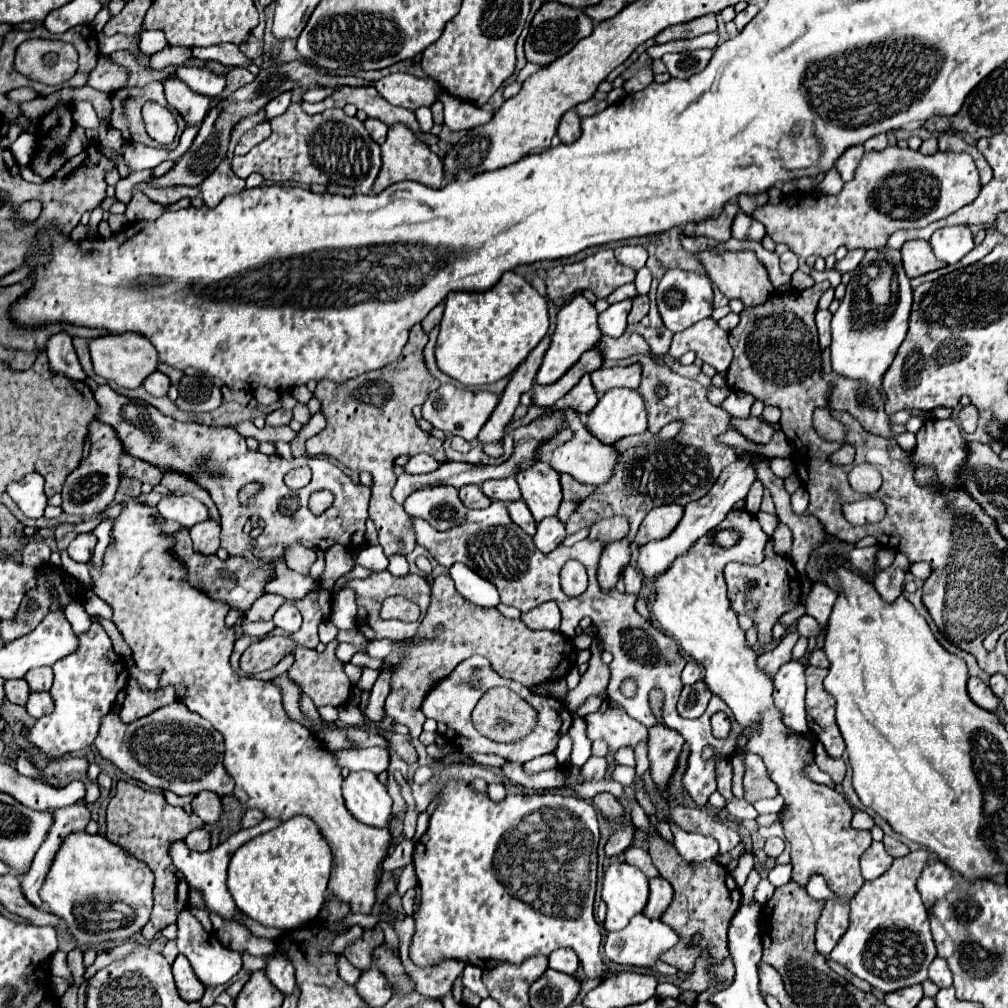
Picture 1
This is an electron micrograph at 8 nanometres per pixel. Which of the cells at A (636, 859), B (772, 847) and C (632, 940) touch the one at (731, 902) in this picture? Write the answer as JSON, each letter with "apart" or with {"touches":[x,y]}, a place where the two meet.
{"A":{"touches":[653,863]},"B":"apart","C":{"touches":[673,931]}}

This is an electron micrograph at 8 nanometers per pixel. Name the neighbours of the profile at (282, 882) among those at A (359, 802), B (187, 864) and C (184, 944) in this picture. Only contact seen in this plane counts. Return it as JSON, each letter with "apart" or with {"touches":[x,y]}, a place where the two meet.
{"A":"apart","B":{"touches":[229,862]},"C":"apart"}

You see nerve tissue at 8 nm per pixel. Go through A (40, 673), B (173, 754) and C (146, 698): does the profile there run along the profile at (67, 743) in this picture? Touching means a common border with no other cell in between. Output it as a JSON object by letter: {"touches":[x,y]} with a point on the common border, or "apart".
{"A":{"touches":[52,679]},"B":{"touches":[98,726]},"C":{"touches":[125,684]}}

